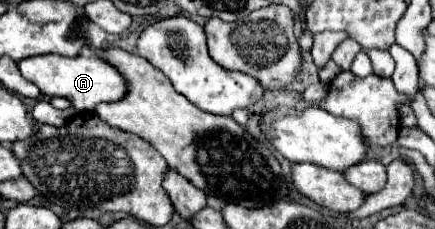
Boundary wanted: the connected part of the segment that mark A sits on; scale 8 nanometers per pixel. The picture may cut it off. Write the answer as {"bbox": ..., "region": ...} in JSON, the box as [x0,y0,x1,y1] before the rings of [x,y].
{"bbox":[18,55,126,111],"region":[[[38,55],[18,61],[18,71],[26,81],[34,83],[44,95],[48,97],[58,95],[68,99],[76,111],[94,111],[98,103],[118,101],[126,93],[126,85],[124,85],[126,81],[122,79],[122,75],[118,75],[114,67],[108,67],[108,63],[102,61],[100,57]]]}

